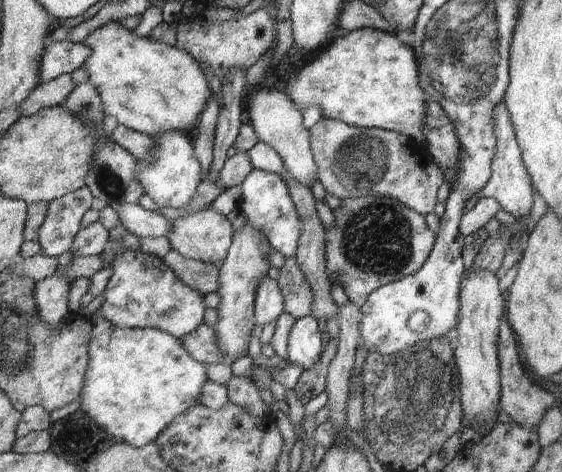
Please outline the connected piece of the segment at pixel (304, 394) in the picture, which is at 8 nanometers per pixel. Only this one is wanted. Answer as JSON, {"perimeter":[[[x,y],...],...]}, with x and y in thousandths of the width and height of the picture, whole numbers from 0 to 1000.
{"perimeter":[[[585,722],[573,758],[552,782],[541,784],[530,803],[523,826],[530,847],[539,858],[544,858],[553,841],[564,841],[580,822],[584,782],[587,767],[598,752],[600,731],[600,727],[589,727]]]}

